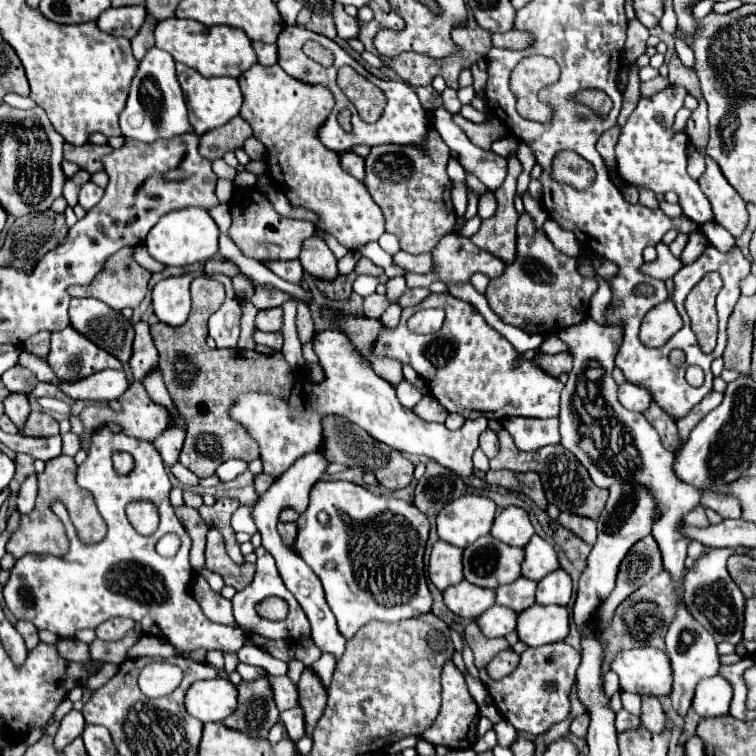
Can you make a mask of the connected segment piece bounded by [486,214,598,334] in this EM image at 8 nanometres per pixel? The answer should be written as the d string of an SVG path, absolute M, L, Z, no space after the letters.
M528 214L519 217L516 235L516 260L506 266L500 278L490 280L488 284L486 298L490 308L504 322L514 324L528 334L556 334L564 326L582 322L588 316L590 296L596 292L598 282L582 278L576 270L576 258L564 256L552 242L546 242L546 234L534 230Z

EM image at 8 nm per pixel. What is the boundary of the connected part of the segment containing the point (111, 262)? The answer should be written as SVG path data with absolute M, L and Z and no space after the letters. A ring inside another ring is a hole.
M124 248L116 254L112 254L106 264L104 270L98 272L98 276L94 278L94 282L90 282L88 286L76 286L72 288L74 298L98 298L102 302L106 302L110 308L122 310L122 308L136 308L144 296L146 296L146 288L148 288L148 280L150 280L150 272L144 270L140 264L136 264L132 260L132 248Z

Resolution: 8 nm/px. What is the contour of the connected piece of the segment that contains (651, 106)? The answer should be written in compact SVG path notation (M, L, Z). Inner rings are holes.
M668 86L666 90L654 96L640 98L636 110L630 114L626 126L622 128L620 140L616 144L616 162L620 176L628 184L648 186L654 194L666 194L668 190L676 192L683 213L702 226L712 220L710 202L702 194L698 182L690 178L690 174L686 172L686 148L688 148L686 132L684 130L676 132L672 128L676 112L684 106L686 96L688 96L686 88ZM658 114L664 118L664 122L656 122Z

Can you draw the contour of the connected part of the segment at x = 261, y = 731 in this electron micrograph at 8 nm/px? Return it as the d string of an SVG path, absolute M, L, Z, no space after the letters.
M260 678L256 682L244 682L238 686L238 708L222 724L248 734L254 740L266 740L270 728L278 722L280 712L272 702L272 690L268 690L268 680Z

